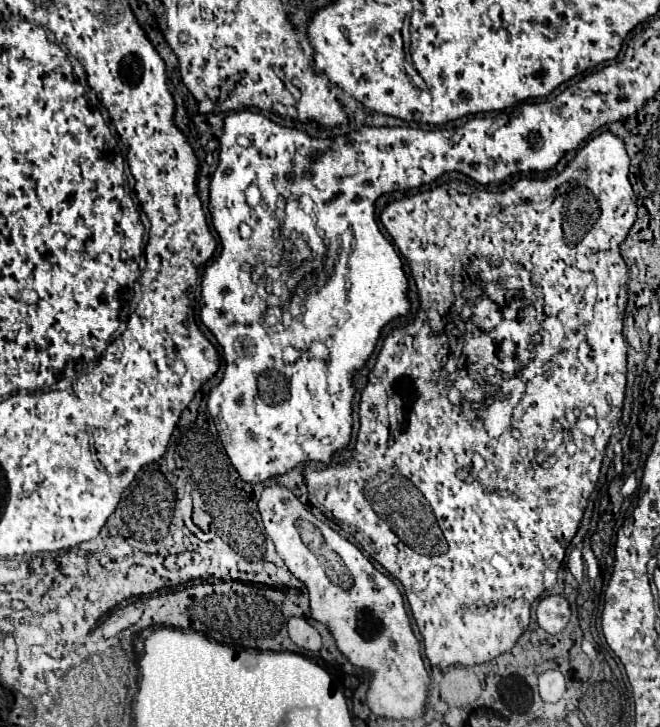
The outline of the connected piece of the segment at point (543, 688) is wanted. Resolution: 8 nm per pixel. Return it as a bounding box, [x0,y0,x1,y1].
[539,670,565,702]

